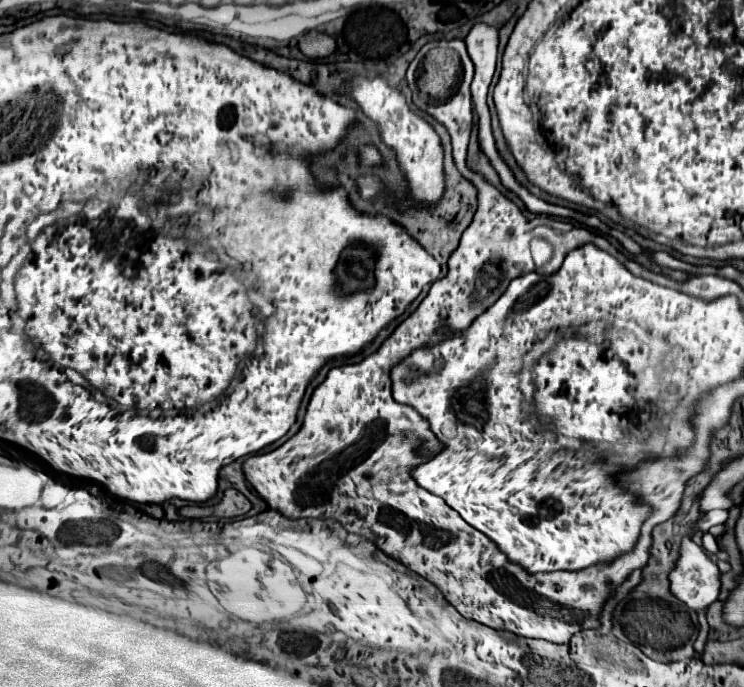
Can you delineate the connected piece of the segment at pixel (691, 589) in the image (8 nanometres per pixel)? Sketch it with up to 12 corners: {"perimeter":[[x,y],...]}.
{"perimeter":[[693,540],[669,574],[691,610],[719,598],[719,568]]}

